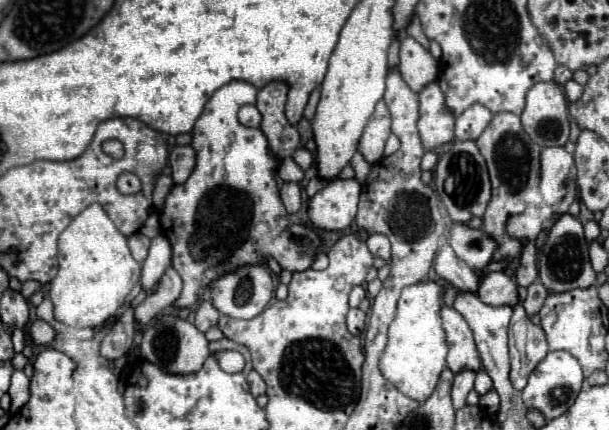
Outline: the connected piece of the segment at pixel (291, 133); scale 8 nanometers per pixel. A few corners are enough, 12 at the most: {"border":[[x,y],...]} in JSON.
{"border":[[269,83],[257,93],[261,131],[277,159],[299,147],[285,119],[287,85]]}

